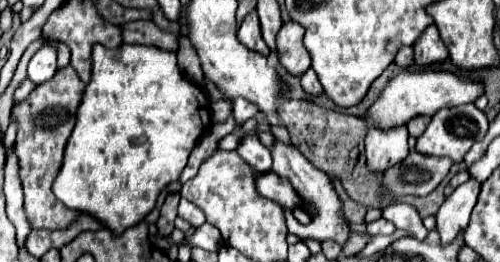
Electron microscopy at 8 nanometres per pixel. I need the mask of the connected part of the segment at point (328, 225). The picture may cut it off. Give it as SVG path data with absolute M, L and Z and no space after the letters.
M275 139L273 147L271 147L271 155L273 155L273 171L277 171L277 175L287 179L295 187L295 191L301 195L301 199L305 199L305 203L313 203L317 207L317 219L313 219L313 229L309 229L305 225L305 227L289 227L289 231L299 235L301 239L307 239L307 237L313 237L317 241L333 239L343 245L347 241L347 237L351 235L351 231L349 231L347 219L341 213L341 201L337 199L337 193L335 193L333 185L329 183L329 179L325 179L325 175L321 175L321 171L313 169L313 165L293 145L287 145L279 139Z

